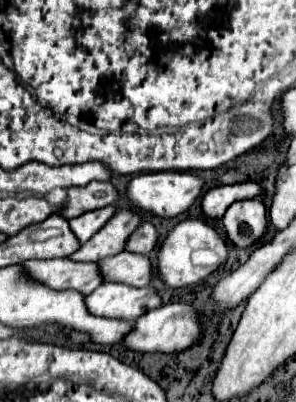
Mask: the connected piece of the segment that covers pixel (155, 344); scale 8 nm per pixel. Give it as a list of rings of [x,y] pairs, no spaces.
[[[172,302],[166,306],[160,306],[158,310],[146,312],[142,318],[134,320],[134,330],[126,336],[126,342],[136,352],[160,352],[160,354],[178,354],[188,348],[192,348],[196,342],[200,342],[204,330],[198,312],[190,304]]]

